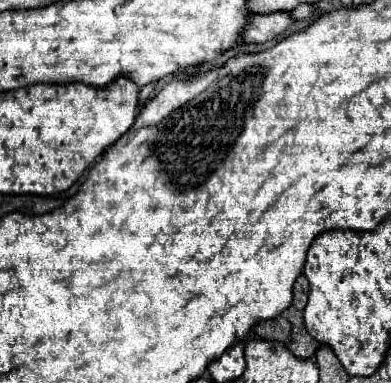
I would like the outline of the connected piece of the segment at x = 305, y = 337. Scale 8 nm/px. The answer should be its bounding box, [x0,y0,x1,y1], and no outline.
[255,274,319,358]

